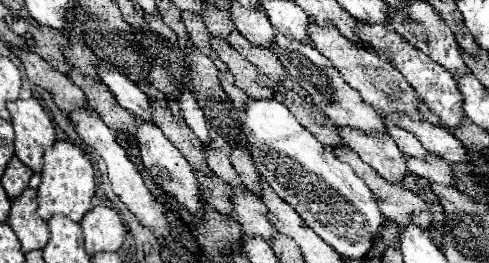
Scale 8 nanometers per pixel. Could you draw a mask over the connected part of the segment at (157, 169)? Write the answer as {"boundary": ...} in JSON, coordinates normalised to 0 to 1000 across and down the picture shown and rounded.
{"boundary":[[[278,464],[282,471],[282,555],[286,555],[286,593],[290,593],[290,616],[299,631],[299,646],[307,654],[307,669],[315,677],[315,692],[323,692],[323,707],[352,738],[368,776],[376,776],[389,806],[401,806],[409,814],[409,722],[405,722],[405,700],[401,700],[401,669],[397,669],[397,646],[393,631],[380,616],[380,601],[372,586],[364,586],[360,555],[348,548],[348,532],[331,510],[331,494],[311,471],[311,464]]]}

